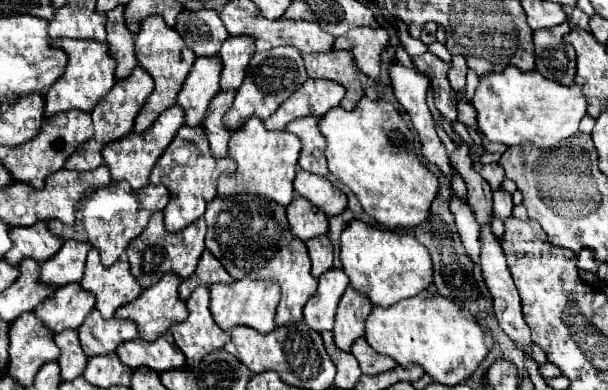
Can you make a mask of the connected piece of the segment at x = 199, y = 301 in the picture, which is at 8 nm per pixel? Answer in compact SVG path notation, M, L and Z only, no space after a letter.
M198 287L186 301L186 307L190 311L188 319L170 327L174 343L186 355L188 367L198 365L204 355L222 349L230 341L230 337L214 323L208 303L208 287Z

